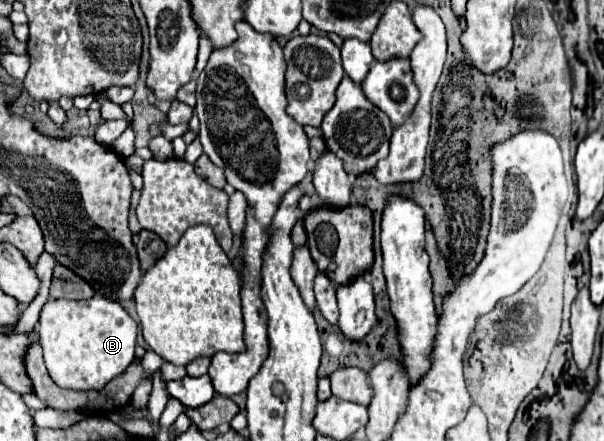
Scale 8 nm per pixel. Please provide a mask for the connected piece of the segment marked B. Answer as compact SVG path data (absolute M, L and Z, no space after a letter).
M94 295L86 301L48 299L40 313L38 333L54 383L64 389L102 389L132 363L138 325L118 301Z

